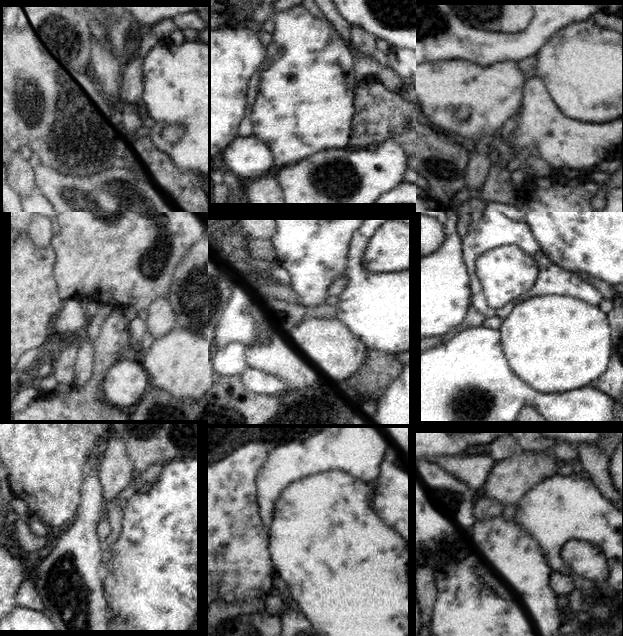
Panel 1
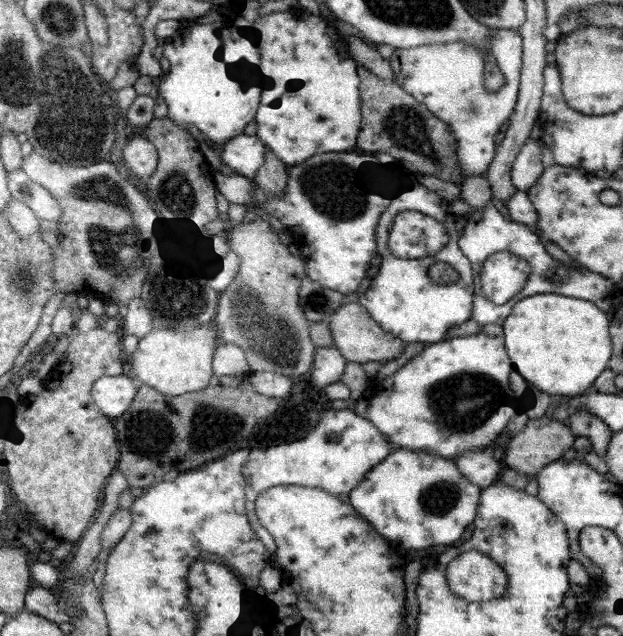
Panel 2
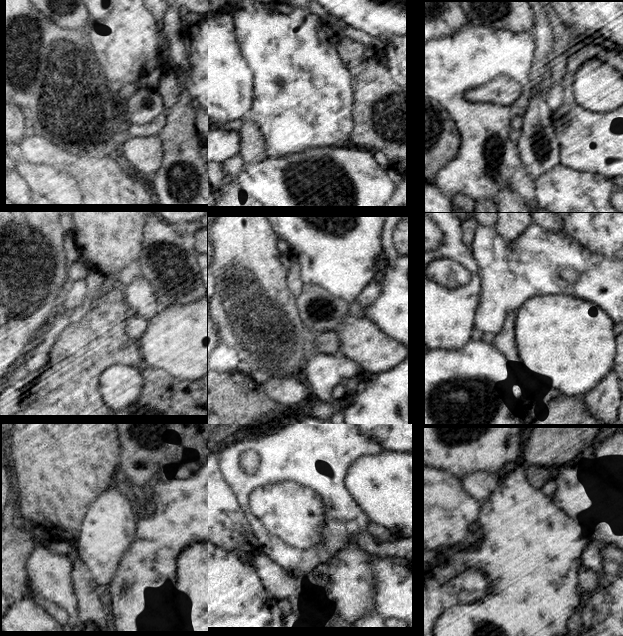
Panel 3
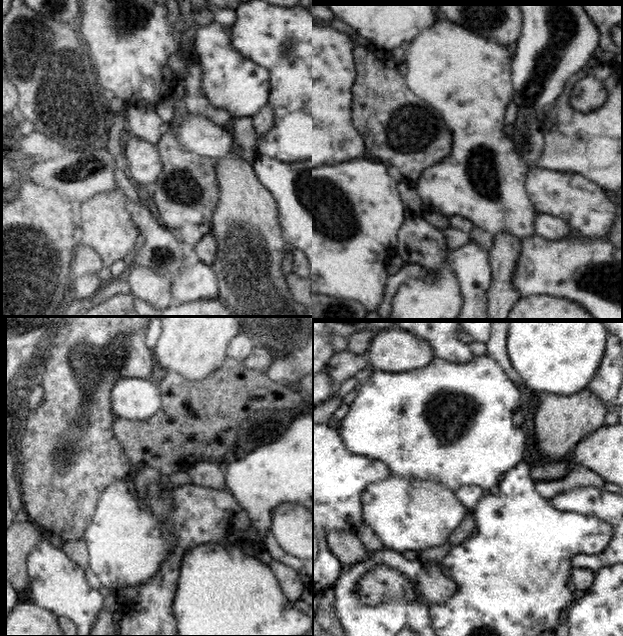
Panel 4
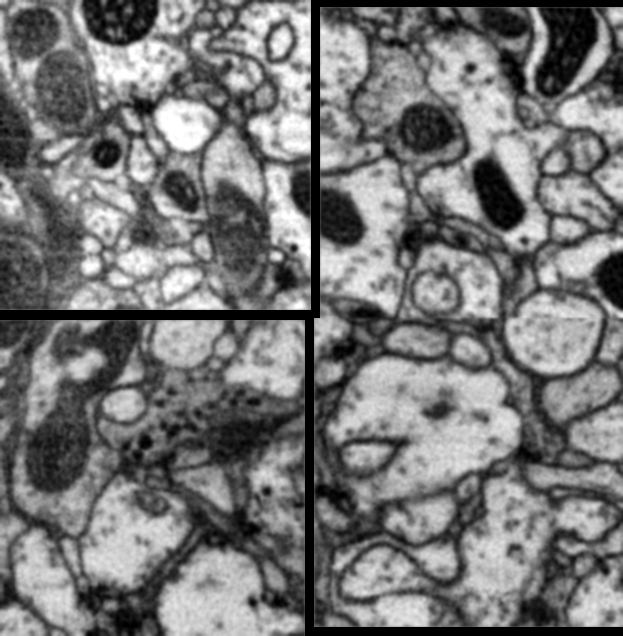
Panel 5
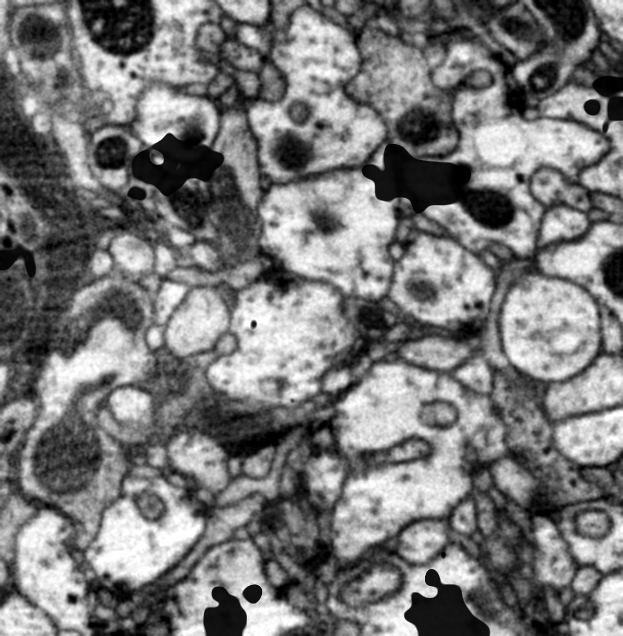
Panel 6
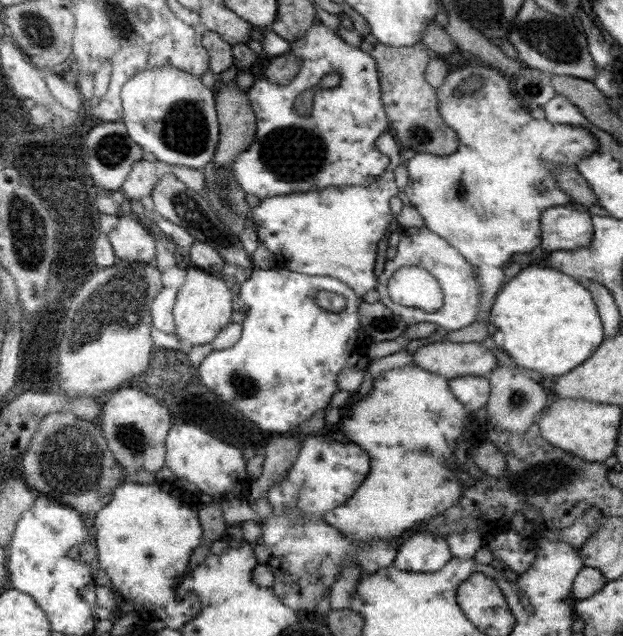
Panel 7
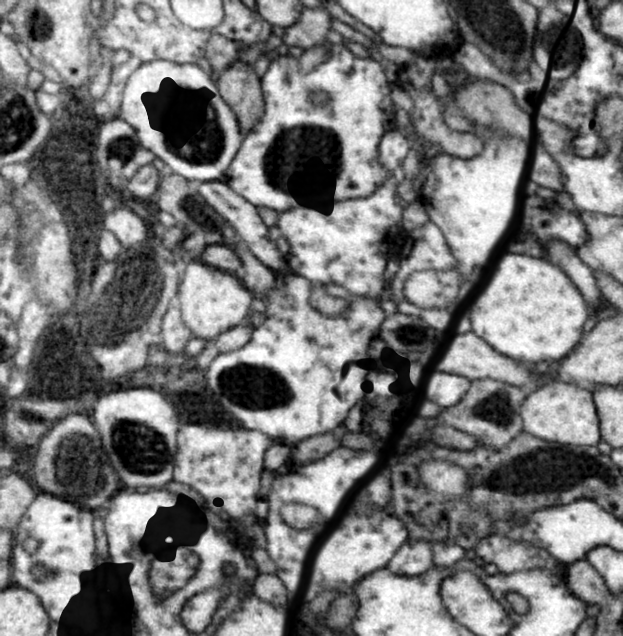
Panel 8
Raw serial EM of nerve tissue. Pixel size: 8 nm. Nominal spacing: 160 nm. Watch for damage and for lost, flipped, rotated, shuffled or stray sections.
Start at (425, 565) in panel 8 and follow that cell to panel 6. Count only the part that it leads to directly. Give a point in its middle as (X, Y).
(424, 540)

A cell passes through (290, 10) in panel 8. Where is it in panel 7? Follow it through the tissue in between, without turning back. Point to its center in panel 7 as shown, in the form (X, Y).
(256, 3)

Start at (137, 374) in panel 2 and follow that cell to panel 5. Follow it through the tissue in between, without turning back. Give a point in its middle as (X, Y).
(181, 340)

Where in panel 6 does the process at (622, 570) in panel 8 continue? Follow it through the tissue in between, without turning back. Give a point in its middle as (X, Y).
(607, 555)

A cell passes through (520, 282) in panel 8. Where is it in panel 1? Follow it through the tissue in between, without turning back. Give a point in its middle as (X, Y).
(561, 344)

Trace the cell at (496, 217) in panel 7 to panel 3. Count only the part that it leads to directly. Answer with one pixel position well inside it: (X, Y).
(446, 69)

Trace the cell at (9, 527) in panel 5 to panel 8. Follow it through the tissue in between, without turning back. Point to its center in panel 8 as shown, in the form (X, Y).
(17, 496)

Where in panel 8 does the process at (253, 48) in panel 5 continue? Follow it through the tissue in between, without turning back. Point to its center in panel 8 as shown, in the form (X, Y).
(301, 155)

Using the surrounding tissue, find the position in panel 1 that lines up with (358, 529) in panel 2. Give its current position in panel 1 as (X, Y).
(363, 523)

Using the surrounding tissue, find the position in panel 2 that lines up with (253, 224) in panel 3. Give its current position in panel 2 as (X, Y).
(261, 220)

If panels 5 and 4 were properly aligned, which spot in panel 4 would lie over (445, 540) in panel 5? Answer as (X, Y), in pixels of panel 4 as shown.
(445, 555)

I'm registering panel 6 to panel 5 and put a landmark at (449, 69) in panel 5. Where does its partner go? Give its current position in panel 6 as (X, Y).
(441, 62)

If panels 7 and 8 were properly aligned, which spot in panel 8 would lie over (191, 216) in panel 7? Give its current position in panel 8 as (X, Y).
(197, 219)

